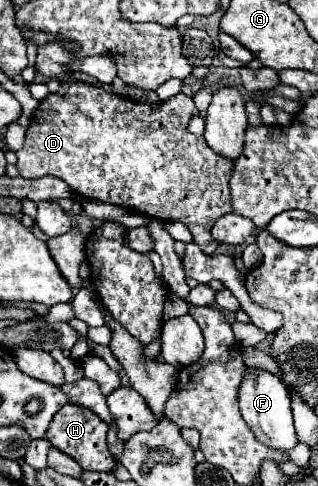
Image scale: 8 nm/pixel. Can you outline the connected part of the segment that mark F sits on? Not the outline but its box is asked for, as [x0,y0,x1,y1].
[238,367,298,451]

